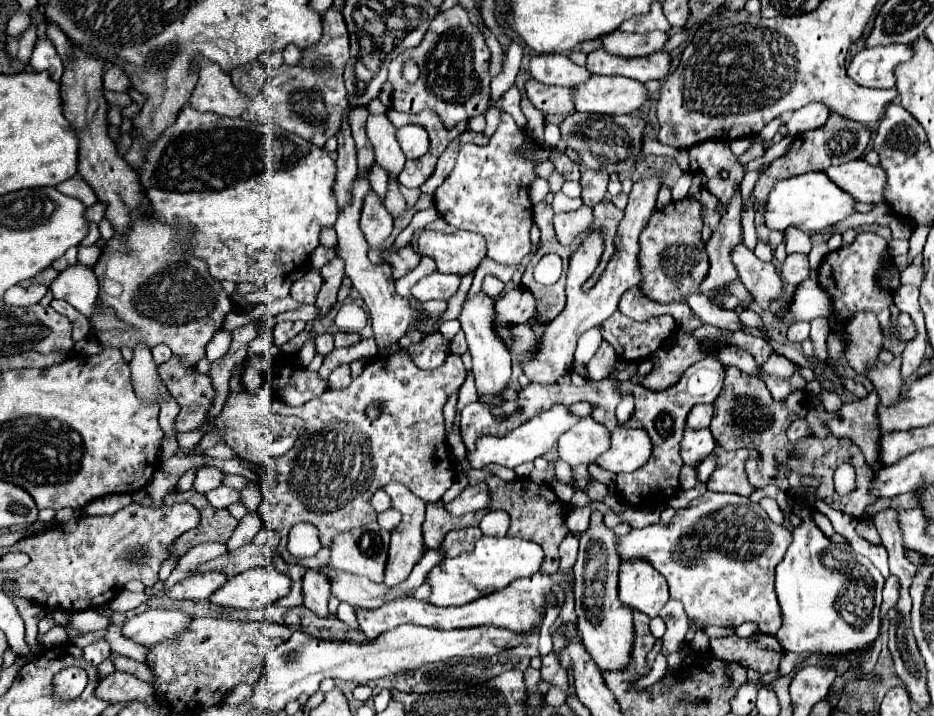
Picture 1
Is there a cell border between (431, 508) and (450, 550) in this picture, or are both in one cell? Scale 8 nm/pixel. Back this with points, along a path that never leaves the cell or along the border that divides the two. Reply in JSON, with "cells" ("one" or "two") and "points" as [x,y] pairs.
{"cells":"two","points":[[439,548],[442,544],[442,541],[444,540],[444,537],[451,530],[463,529],[471,526],[478,526]]}

